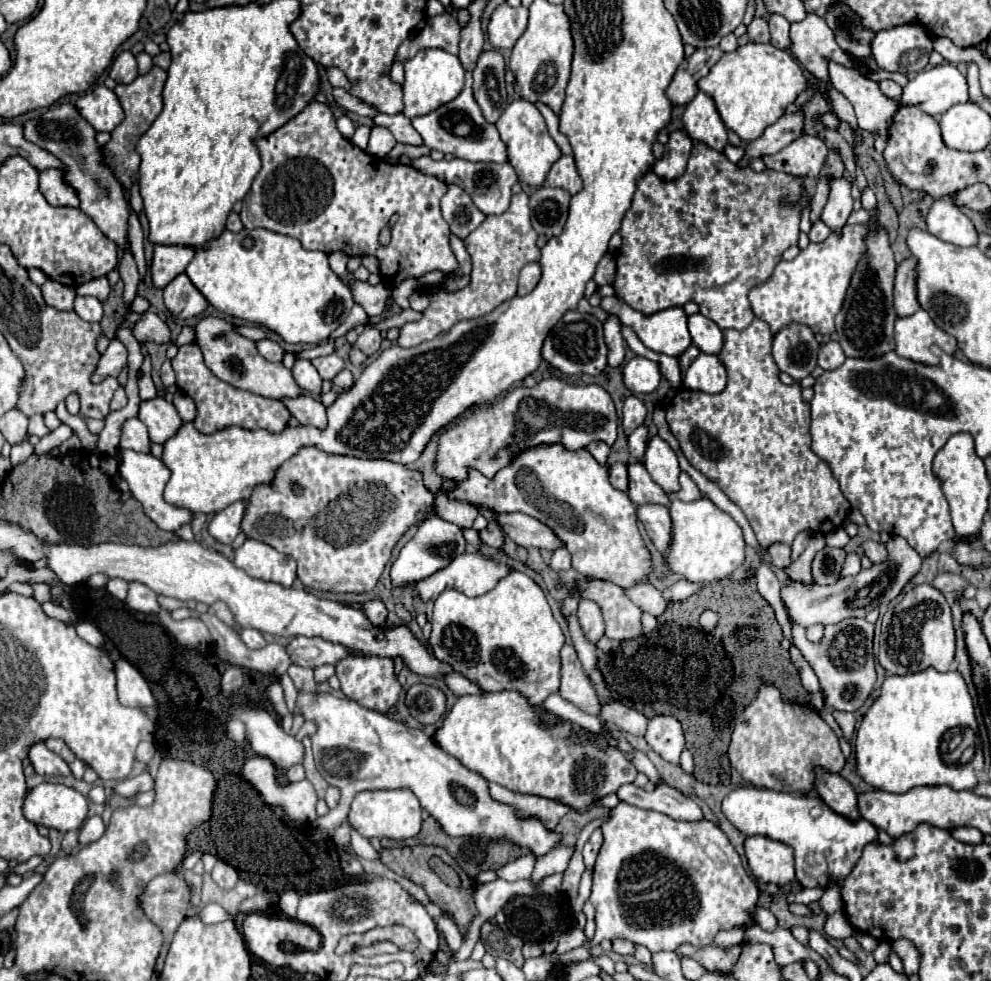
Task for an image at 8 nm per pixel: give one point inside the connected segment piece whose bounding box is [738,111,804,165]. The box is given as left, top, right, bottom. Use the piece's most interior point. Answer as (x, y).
(790, 126)

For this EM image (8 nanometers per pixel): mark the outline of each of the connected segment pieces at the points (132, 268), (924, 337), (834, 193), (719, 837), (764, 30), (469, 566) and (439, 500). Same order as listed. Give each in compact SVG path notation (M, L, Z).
M126 251L122 255L118 271L120 271L120 279L124 281L124 303L126 303L128 313L130 313L132 311L130 305L132 305L132 299L136 297L136 289L138 289L138 281L140 281L138 269L136 269L136 263L134 263L134 257L130 251Z
M918 309L910 317L896 319L894 341L896 341L896 353L900 357L926 365L938 363L938 357L930 353L930 345L938 345L948 355L952 355L958 349L956 339L944 333L924 309Z
M844 177L832 179L832 183L830 183L830 195L828 195L828 201L822 211L822 221L836 233L840 233L848 215L852 213L854 199L850 197L850 187L852 185Z
M618 803L618 807L614 807L612 813L610 813L608 823L602 825L602 833L604 833L604 845L602 845L602 849L598 853L598 859L596 859L596 865L594 865L594 885L592 885L592 895L590 895L590 903L596 909L596 933L590 939L592 947L600 945L602 939L610 939L610 941L628 939L634 945L648 947L652 953L656 953L656 951L676 951L676 947L686 945L686 943L694 945L694 947L708 947L708 945L712 945L716 933L722 931L722 929L734 929L734 927L750 929L750 927L756 925L754 909L758 907L758 887L748 877L748 873L746 873L746 869L740 861L740 855L736 853L736 849L730 845L726 833L716 823L712 823L708 819L700 819L696 823L678 821L678 819L672 819L672 817L668 817L664 813L658 813L658 811L648 811L648 809L632 807L628 803Z
M754 17L752 23L748 25L748 35L750 35L750 41L756 41L756 43L768 43L768 41L770 41L770 29L768 29L768 23L766 23L762 17Z
M478 551L476 553L462 553L448 567L440 569L434 575L430 575L428 579L422 579L420 583L416 583L414 591L424 603L434 601L446 589L456 589L468 597L476 597L476 595L484 595L486 591L490 591L496 585L496 581L506 577L508 573L510 573L510 569L504 563L496 563L490 557L486 557L484 553L478 553Z
M442 493L436 495L436 509L442 519L446 519L458 527L464 527L464 529L472 529L472 523L478 515L478 509L474 505L450 501Z

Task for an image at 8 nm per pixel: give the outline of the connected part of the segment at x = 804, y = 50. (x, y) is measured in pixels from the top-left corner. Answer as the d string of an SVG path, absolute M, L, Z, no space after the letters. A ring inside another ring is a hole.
M808 13L804 21L792 23L790 27L792 47L790 53L800 65L814 77L828 81L828 61L852 67L852 57L840 49L834 31L816 13Z

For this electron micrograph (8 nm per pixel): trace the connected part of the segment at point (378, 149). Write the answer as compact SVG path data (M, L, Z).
M374 125L374 127L372 127L372 135L370 135L370 143L368 143L366 153L374 155L374 157L384 157L394 145L396 145L394 135L392 135L386 127Z

